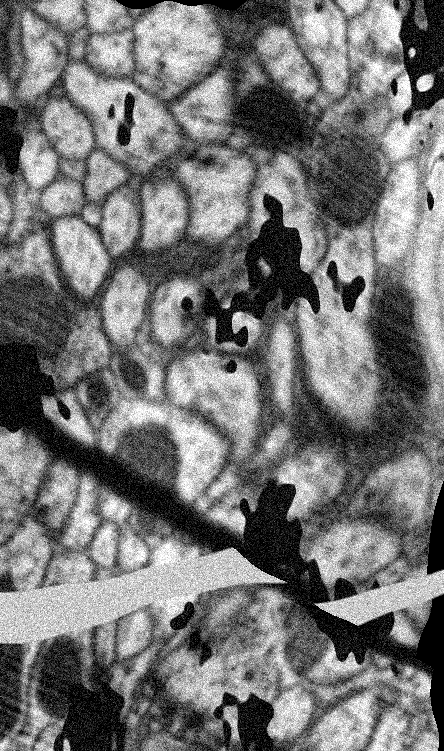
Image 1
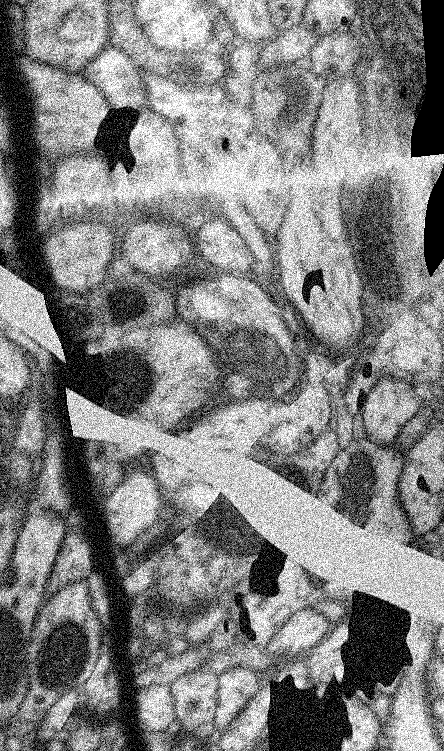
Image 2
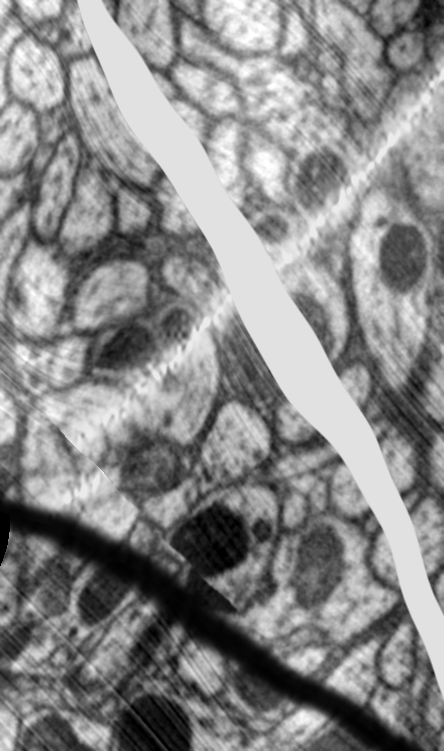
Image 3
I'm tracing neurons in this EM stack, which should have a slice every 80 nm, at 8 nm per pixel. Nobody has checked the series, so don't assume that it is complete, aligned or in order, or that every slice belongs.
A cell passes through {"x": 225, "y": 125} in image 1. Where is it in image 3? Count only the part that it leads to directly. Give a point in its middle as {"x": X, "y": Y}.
{"x": 200, "y": 84}

